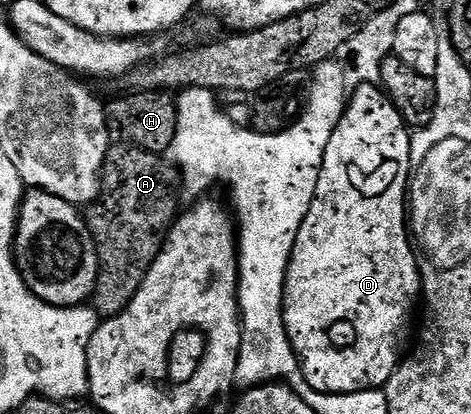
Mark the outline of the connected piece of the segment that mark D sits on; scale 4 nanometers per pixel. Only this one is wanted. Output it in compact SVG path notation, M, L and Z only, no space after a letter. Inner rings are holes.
M371 83L359 84L351 92L344 108L344 116L338 121L330 141L326 145L326 153L322 161L322 169L318 177L318 189L314 193L314 201L310 205L310 213L302 221L296 234L292 256L286 269L284 282L284 324L290 337L290 345L300 362L302 373L313 389L327 395L349 395L355 391L374 391L383 388L384 384L397 369L396 342L400 339L400 330L412 311L412 298L421 294L420 270L416 264L416 253L412 250L410 227L406 222L406 192L410 186L412 171L412 137L410 128L398 109L379 86Z

